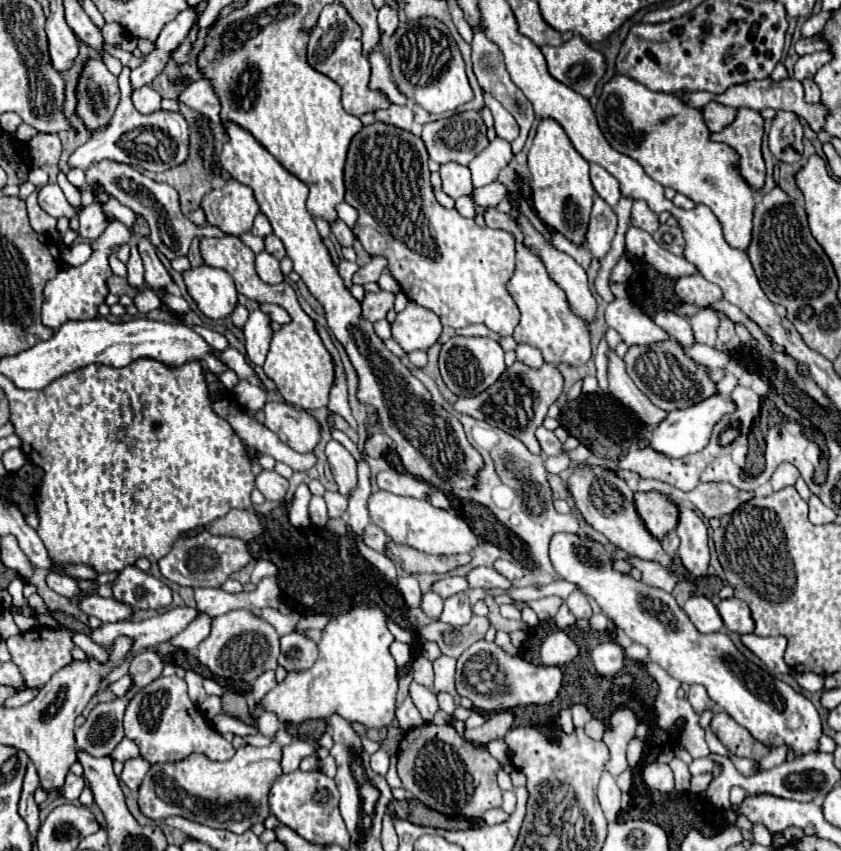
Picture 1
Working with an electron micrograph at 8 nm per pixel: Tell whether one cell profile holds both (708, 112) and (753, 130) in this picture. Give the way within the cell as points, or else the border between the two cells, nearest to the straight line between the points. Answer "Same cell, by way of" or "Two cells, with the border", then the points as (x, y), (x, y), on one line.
Two cells, with the border (713, 133), (721, 132), (724, 128), (729, 127), (729, 125), (731, 125), (731, 123), (735, 121), (738, 110)

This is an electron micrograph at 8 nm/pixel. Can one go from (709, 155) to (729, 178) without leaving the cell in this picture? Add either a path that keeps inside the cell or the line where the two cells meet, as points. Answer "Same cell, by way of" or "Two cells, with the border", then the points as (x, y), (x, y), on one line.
Same cell, by way of (717, 168)

